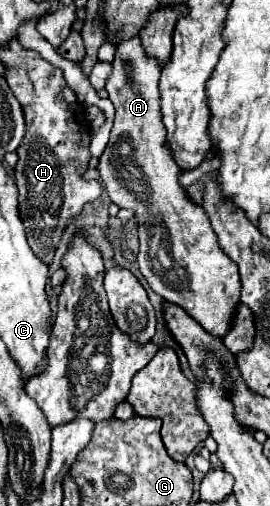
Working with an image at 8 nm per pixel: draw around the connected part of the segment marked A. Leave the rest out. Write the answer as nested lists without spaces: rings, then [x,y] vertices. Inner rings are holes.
[[[140,37],[122,41],[116,47],[112,75],[106,81],[116,117],[110,143],[98,163],[98,173],[110,199],[118,207],[134,211],[138,219],[138,267],[148,285],[168,303],[182,307],[208,333],[224,337],[230,329],[234,309],[240,303],[238,269],[236,263],[222,253],[202,205],[192,203],[180,185],[182,169],[174,163],[172,151],[166,145],[158,79],[160,67],[144,53]],[[124,61],[130,63],[132,83],[128,83]]]

